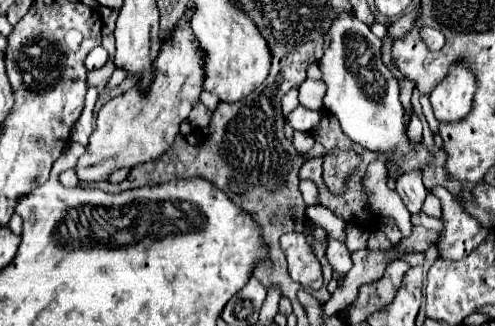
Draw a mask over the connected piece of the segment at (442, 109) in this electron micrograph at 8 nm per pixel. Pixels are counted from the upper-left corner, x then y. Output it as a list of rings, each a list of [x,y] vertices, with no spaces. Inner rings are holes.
[[[462,63],[454,65],[448,77],[430,93],[430,105],[434,117],[444,123],[464,119],[472,109],[472,97],[476,91],[476,79]]]

